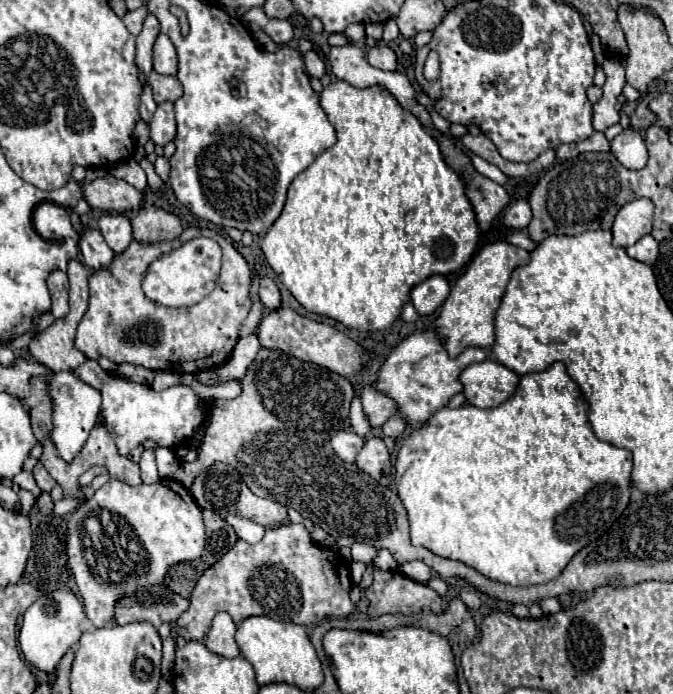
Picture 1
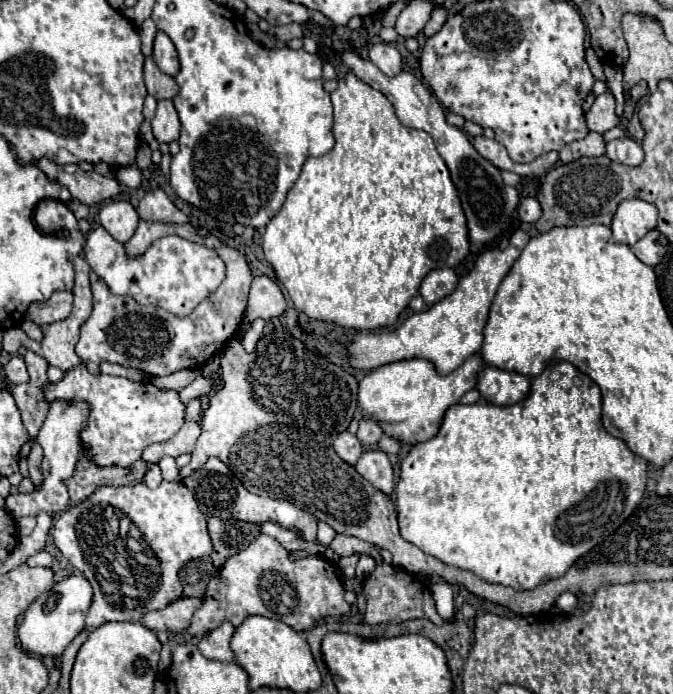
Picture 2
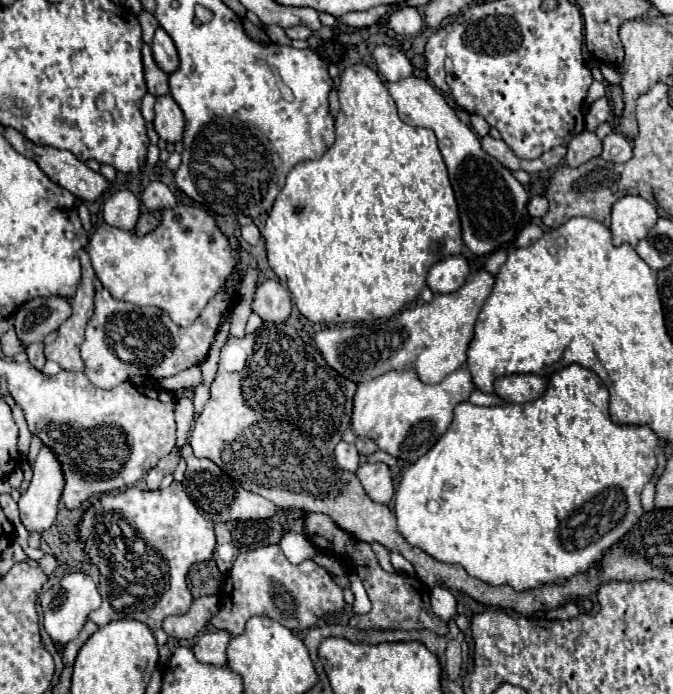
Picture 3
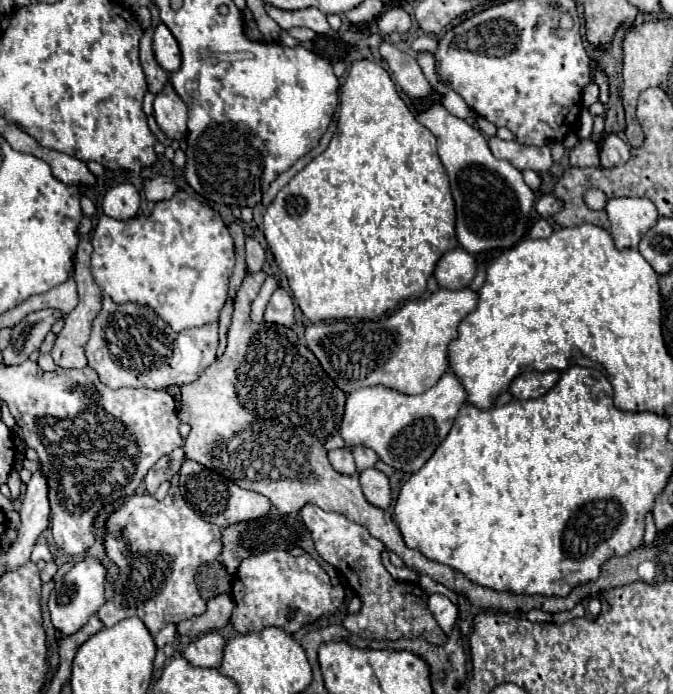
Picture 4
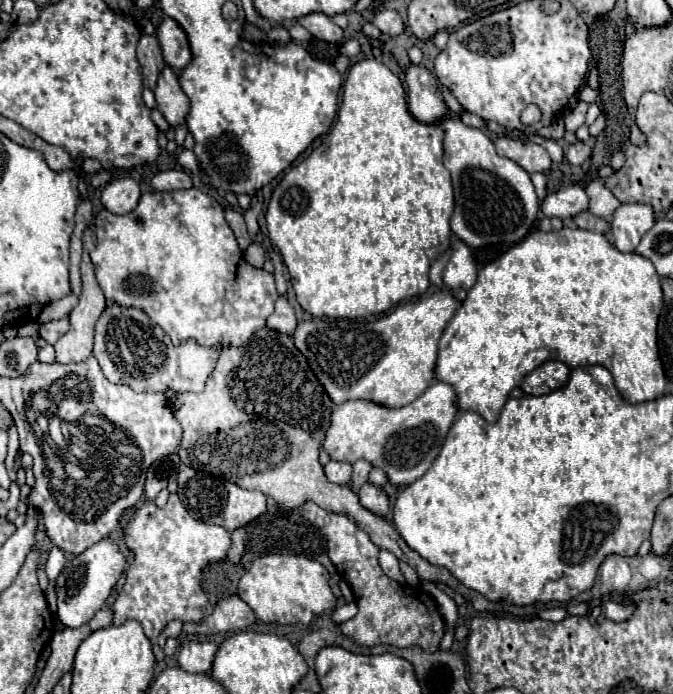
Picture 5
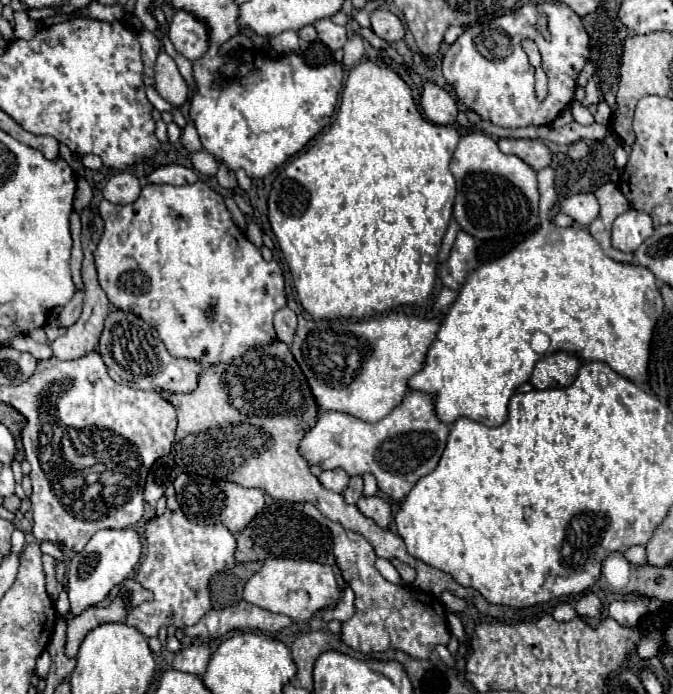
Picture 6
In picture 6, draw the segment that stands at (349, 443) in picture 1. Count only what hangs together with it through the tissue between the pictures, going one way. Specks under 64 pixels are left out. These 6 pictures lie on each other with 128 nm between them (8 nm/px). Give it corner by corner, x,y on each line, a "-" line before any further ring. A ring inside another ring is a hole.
336,468
336,470
326,470
320,474
320,482
324,488
328,490
334,490
334,492
342,492
346,486
348,486
348,474
342,470
342,468

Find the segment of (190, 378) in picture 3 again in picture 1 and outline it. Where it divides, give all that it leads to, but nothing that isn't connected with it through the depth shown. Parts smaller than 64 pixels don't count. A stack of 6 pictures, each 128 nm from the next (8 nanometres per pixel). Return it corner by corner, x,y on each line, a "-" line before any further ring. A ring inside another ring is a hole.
158,370
158,372
156,372
156,378
154,378
154,382
152,382
152,388
154,388
156,392
160,392
160,390
164,390
164,388
178,385
180,384
180,376
181,375
176,372

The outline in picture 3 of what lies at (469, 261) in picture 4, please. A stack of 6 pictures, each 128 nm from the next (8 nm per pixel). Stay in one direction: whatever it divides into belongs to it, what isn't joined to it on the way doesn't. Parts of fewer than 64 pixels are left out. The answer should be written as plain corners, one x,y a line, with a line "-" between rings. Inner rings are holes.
448,256
446,260
430,268
426,284
432,290
432,294
450,294
466,282
468,272
470,268
464,256

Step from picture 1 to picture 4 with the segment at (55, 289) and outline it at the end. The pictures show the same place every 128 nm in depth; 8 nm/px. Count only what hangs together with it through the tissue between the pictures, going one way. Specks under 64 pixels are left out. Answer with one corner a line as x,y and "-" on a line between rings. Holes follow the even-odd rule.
44,308
44,310
28,314
22,322
18,322
12,328
12,338
10,338
8,348
2,352
4,364
8,364
8,366
22,364
30,356
34,356
38,352
42,340
46,338
46,334
50,332
52,324
56,320
60,320
62,316
64,314
56,308

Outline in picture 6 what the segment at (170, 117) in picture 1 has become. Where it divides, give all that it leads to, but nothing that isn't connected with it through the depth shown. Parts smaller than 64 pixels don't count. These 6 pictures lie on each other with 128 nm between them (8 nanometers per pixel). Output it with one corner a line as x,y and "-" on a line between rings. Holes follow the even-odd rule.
162,50
158,54
158,60
156,60
156,92
166,100
170,102
172,106
180,108
186,100
188,100
188,84
186,80
180,76
178,68
176,68
176,62

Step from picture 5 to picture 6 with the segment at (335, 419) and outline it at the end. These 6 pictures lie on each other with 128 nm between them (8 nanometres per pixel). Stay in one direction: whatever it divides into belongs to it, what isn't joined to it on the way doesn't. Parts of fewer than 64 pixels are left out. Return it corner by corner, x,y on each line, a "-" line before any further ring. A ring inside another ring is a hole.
412,390
404,402
396,406
386,418
378,422
364,422
348,412
324,412
304,440
300,442
300,454
310,464
320,464
322,470
344,468
352,474
372,472
378,486
390,498
402,502
412,484
432,472
444,452
448,438
448,424
444,424
434,412
434,396
-
428,430
428,438
426,438
-
424,444
424,446
422,446

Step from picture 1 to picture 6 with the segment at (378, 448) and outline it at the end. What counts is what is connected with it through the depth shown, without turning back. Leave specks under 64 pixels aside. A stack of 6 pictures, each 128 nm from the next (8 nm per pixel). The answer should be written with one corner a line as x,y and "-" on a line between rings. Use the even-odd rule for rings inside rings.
362,496
362,498
356,502
356,506
358,506
358,510
360,510
364,516
372,518
378,526
388,528
390,520
392,520
392,510
390,510
390,504
388,504
386,500
382,500
380,496
368,496
368,498

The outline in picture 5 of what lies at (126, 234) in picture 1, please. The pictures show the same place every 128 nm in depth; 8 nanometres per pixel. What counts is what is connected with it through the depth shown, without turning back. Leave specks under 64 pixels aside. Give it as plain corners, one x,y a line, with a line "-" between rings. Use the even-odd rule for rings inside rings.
120,178
110,182
102,192
102,204
112,214
128,214
140,200
140,188
132,178

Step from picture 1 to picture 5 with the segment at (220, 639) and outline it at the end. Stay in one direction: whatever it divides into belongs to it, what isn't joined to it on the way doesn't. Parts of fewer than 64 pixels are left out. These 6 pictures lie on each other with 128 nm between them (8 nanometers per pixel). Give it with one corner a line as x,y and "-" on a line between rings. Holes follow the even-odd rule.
188,642
178,654
178,666
186,672
210,672
216,650
214,642

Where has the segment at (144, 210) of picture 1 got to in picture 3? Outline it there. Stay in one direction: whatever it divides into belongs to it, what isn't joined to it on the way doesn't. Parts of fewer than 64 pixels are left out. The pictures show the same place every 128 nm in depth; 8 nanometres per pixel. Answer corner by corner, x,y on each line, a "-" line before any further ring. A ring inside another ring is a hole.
150,182
148,188
142,192
142,204
148,210
166,210
176,206
176,198
162,182

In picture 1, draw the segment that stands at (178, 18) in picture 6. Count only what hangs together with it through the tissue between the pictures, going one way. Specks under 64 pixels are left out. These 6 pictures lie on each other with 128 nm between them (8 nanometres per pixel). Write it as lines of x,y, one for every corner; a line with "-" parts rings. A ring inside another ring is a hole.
160,34
154,44
154,70
158,74
166,74
166,76
174,76
178,70
176,50
166,34

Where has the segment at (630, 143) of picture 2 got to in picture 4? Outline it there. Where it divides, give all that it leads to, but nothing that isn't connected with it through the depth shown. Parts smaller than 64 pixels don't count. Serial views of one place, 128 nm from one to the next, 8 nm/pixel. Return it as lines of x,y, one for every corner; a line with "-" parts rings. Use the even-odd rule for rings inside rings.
610,134
602,140
602,148
600,148
602,166
612,168
628,162
628,158
630,158
630,146
622,138
618,138
616,134

